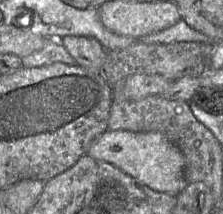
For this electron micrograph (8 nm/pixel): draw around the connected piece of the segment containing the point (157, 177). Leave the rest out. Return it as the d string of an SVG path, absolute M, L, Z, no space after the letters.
M107 130L93 142L87 154L114 165L157 192L178 195L189 184L184 176L181 150L159 132Z

